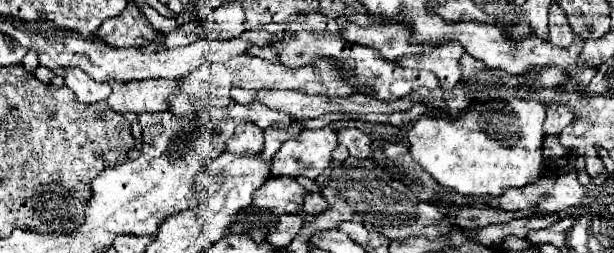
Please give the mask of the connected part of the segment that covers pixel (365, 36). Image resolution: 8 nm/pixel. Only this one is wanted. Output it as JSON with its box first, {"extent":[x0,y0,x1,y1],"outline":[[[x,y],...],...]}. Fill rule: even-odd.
{"extent":[342,23,430,59],"outline":[[[348,23],[342,31],[342,37],[348,43],[366,45],[380,49],[388,59],[400,59],[404,55],[412,53],[424,53],[430,51],[430,45],[414,45],[412,37],[408,37],[408,31],[404,25],[372,25],[372,27],[360,27],[356,23]]]}

